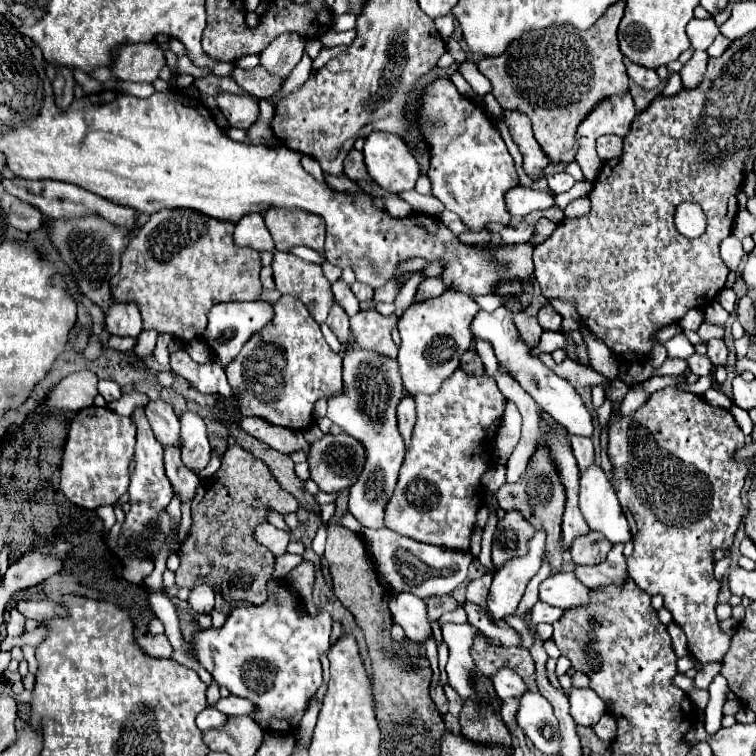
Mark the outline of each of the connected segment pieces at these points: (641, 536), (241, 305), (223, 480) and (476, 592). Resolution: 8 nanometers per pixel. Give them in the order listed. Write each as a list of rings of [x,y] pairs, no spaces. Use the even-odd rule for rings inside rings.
[[[676,388],[654,392],[636,414],[628,418],[618,414],[610,424],[610,482],[620,500],[622,512],[630,522],[634,542],[634,552],[628,558],[630,576],[650,596],[660,594],[664,598],[664,608],[672,612],[674,622],[688,638],[690,654],[702,664],[722,662],[730,648],[730,636],[720,630],[714,614],[720,584],[716,582],[712,570],[714,550],[732,546],[734,534],[744,518],[740,490],[752,460],[734,458],[734,450],[744,444],[744,434],[728,410],[714,408],[702,396],[680,392]]]
[[[264,300],[222,302],[222,304],[212,306],[208,314],[208,328],[204,332],[204,340],[214,350],[216,360],[222,366],[226,366],[226,362],[230,362],[230,358],[234,358],[240,352],[244,342],[248,342],[256,332],[260,332],[272,318],[274,318],[274,308],[270,302],[264,302]]]
[[[240,446],[228,447],[220,470],[200,482],[192,500],[192,528],[178,552],[180,568],[174,572],[176,586],[192,590],[198,584],[208,584],[220,588],[224,600],[230,604],[264,604],[268,600],[266,584],[272,578],[274,554],[256,542],[254,530],[268,520],[268,512],[286,516],[296,510],[296,498],[280,488],[264,462],[256,462]]]
[[[484,574],[482,578],[472,580],[468,584],[468,588],[466,588],[466,602],[478,604],[480,608],[486,608],[486,598],[488,598],[490,582],[492,582],[492,574]]]

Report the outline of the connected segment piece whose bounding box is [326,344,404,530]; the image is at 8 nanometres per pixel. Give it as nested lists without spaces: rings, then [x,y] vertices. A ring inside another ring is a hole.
[[[352,344],[348,354],[344,356],[344,384],[346,390],[328,400],[328,418],[342,426],[346,434],[360,438],[366,446],[366,466],[350,488],[348,496],[348,512],[364,526],[364,528],[382,528],[384,526],[384,508],[394,494],[394,486],[398,480],[398,470],[404,460],[402,438],[398,438],[398,420],[396,408],[402,398],[402,380],[398,374],[398,362],[390,358],[380,358],[380,354],[370,354],[368,350],[358,350]]]

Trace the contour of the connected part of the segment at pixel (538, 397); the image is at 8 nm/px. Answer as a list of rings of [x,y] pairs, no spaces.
[[[502,306],[494,312],[484,312],[480,310],[472,322],[472,332],[476,338],[484,338],[488,342],[492,342],[496,358],[508,366],[510,374],[516,376],[518,384],[536,400],[536,404],[546,410],[558,424],[562,424],[566,428],[566,432],[570,436],[592,436],[594,432],[594,424],[592,424],[592,416],[586,410],[582,398],[578,396],[578,392],[560,376],[556,376],[550,368],[546,368],[536,356],[530,356],[530,348],[518,338],[518,330],[512,322],[512,310],[508,306]]]

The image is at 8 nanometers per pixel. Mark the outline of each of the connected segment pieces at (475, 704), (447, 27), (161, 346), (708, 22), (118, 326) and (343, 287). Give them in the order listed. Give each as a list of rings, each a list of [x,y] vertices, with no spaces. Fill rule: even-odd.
[[[474,668],[474,694],[464,700],[458,714],[462,736],[474,742],[502,742],[512,750],[510,732],[500,720],[500,698],[494,694],[492,682],[478,668]]]
[[[448,14],[448,16],[436,18],[434,22],[436,22],[436,28],[438,28],[438,32],[442,34],[442,38],[444,38],[444,40],[448,40],[448,38],[450,38],[450,34],[452,34],[452,28],[454,28],[454,16],[452,16],[452,14]]]
[[[164,334],[158,336],[158,344],[156,344],[156,350],[154,350],[154,360],[162,366],[162,368],[168,368],[170,366],[170,354],[168,354],[168,344],[170,344],[172,338],[166,338]]]
[[[692,18],[686,26],[686,34],[688,34],[694,50],[706,50],[718,36],[718,26],[716,26],[714,18],[704,18],[704,20]]]
[[[114,302],[106,312],[108,332],[114,336],[132,336],[136,338],[142,332],[142,318],[138,306]]]
[[[338,280],[338,282],[332,284],[332,292],[334,292],[334,300],[344,308],[344,312],[348,316],[354,316],[354,314],[360,312],[358,298],[352,294],[352,290],[350,290],[348,284],[344,284],[342,280]]]

